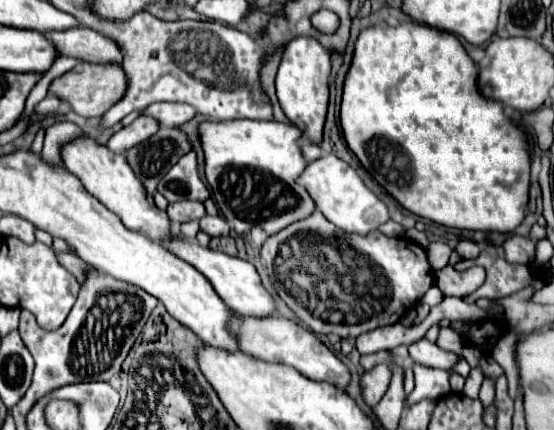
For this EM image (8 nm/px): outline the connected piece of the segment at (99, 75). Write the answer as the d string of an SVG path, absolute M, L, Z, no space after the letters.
M82 62L74 70L66 72L64 76L56 78L50 86L50 94L60 96L66 100L72 110L80 116L92 118L92 116L102 116L108 112L122 96L126 94L128 88L128 76L120 64L92 64L92 62Z

